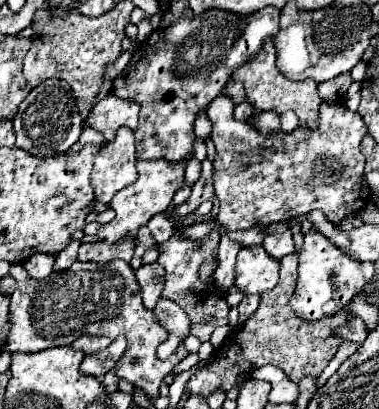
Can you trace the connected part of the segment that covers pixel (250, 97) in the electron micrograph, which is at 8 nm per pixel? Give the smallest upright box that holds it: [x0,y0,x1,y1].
[231,40,321,126]

